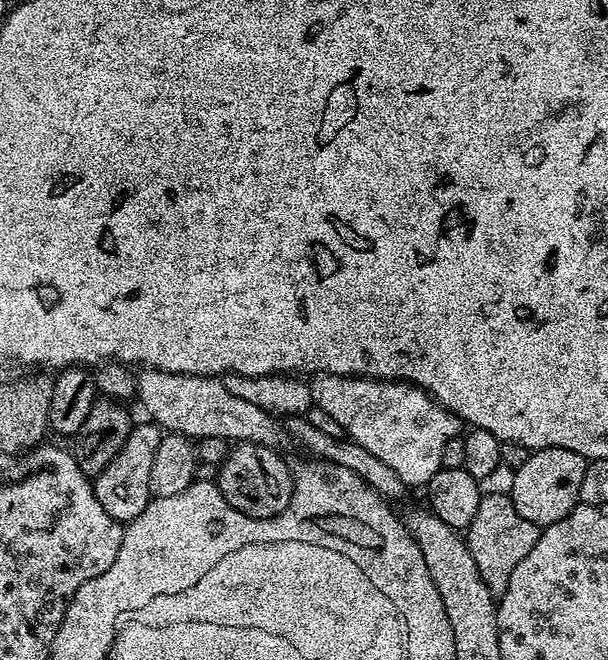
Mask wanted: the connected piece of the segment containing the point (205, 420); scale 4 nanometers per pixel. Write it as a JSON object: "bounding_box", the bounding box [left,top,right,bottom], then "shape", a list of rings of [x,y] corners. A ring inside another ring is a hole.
{"bounding_box":[136,368,289,449],"shape":[[[144,368],[136,376],[136,396],[144,407],[144,412],[149,421],[159,424],[165,433],[195,438],[222,438],[229,442],[243,442],[246,444],[261,444],[267,448],[283,449],[284,443],[289,443],[288,429],[280,424],[275,415],[262,406],[254,406],[254,402],[246,402],[246,398],[238,398],[238,394],[230,394],[227,383],[215,376],[191,376],[177,372],[163,372],[157,368]]]}

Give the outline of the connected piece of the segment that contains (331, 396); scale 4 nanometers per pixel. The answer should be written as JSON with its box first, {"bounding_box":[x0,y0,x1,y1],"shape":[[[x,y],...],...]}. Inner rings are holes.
{"bounding_box":[311,374,462,486],"shape":[[[320,374],[311,381],[313,405],[321,407],[342,426],[345,437],[386,462],[406,486],[427,486],[442,462],[446,442],[457,439],[462,421],[422,388],[402,380],[377,380]]]}

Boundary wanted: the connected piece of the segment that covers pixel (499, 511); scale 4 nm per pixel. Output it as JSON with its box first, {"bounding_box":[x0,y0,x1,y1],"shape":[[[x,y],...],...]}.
{"bounding_box":[466,495,542,597],"shape":[[[481,495],[478,502],[478,514],[474,514],[474,522],[466,529],[466,539],[470,554],[474,554],[474,566],[478,566],[478,574],[482,574],[482,582],[486,582],[486,590],[499,597],[506,594],[506,586],[510,586],[510,574],[514,574],[514,566],[530,554],[534,542],[538,542],[542,528],[534,522],[526,522],[518,510],[514,510],[511,495]]]}

